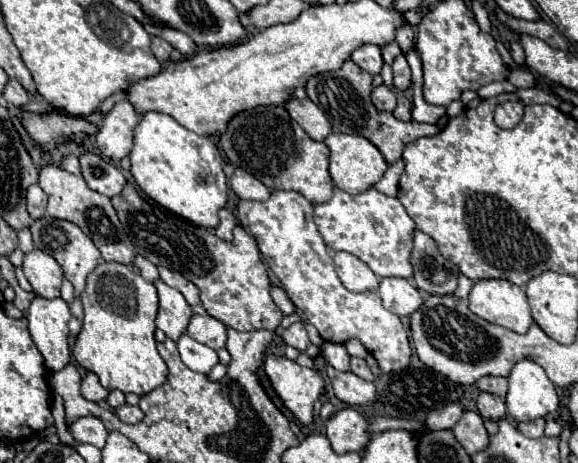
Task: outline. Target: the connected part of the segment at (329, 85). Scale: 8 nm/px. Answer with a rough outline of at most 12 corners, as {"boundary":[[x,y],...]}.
{"boundary":[[346,60],[312,76],[308,98],[334,130],[368,138],[388,164],[440,132],[370,100],[372,74]]}

